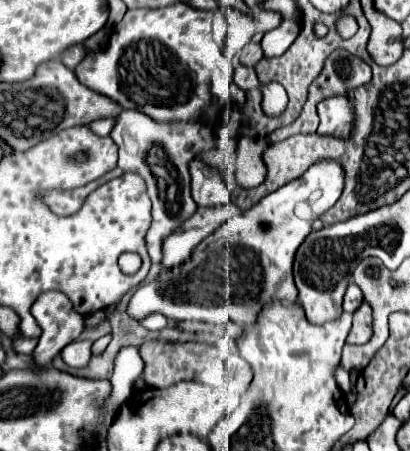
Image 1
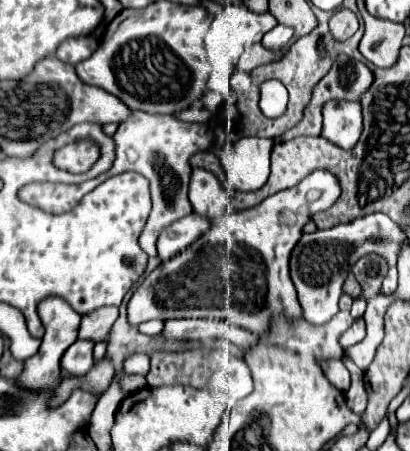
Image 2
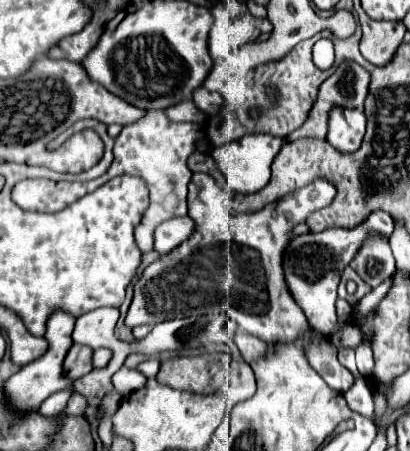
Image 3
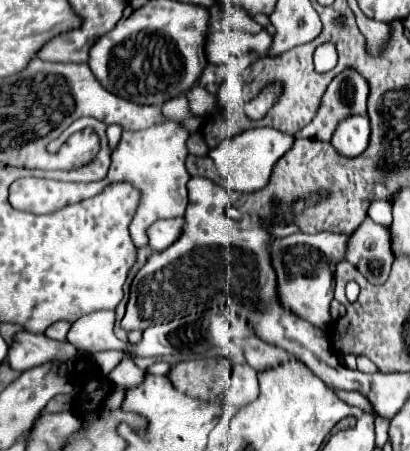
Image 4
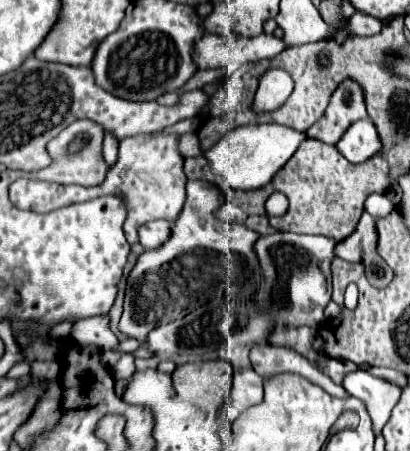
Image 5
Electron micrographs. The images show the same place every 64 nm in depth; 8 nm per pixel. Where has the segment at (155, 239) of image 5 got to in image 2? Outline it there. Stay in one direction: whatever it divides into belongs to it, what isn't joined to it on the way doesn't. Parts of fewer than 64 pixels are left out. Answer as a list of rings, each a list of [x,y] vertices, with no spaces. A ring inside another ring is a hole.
[[[190,214],[190,216],[184,216],[182,220],[172,222],[168,228],[160,232],[156,242],[160,260],[166,262],[170,260],[170,256],[188,248],[200,234],[204,234],[204,230],[208,230],[208,220],[204,220],[198,214]]]

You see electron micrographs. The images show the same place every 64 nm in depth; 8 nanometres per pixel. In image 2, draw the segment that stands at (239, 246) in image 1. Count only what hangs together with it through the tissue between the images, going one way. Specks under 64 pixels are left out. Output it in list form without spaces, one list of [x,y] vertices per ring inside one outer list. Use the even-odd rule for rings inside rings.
[[[196,168],[192,170],[192,180],[190,180],[190,204],[192,204],[192,212],[204,216],[210,222],[210,228],[196,240],[192,242],[186,250],[182,250],[180,254],[176,254],[172,260],[162,262],[158,268],[154,268],[152,272],[148,272],[142,280],[142,284],[138,286],[138,290],[134,292],[132,300],[128,302],[128,322],[132,326],[138,326],[140,322],[146,320],[170,320],[170,318],[192,318],[192,306],[196,306],[198,310],[208,310],[208,306],[216,306],[220,310],[226,310],[226,314],[222,314],[222,318],[228,318],[230,324],[240,326],[244,330],[250,330],[252,334],[264,336],[270,330],[270,324],[274,322],[276,316],[284,316],[288,320],[300,320],[302,318],[302,308],[298,304],[296,298],[296,290],[294,284],[290,280],[288,274],[288,260],[290,260],[290,252],[296,246],[296,242],[302,236],[302,226],[316,214],[322,210],[328,210],[336,198],[340,196],[340,184],[336,180],[336,176],[332,176],[330,172],[312,172],[308,178],[304,178],[298,186],[290,188],[290,190],[282,190],[270,198],[266,198],[262,204],[238,212],[238,214],[228,214],[228,212],[214,212],[212,208],[212,188],[214,182],[220,182],[212,172]]]

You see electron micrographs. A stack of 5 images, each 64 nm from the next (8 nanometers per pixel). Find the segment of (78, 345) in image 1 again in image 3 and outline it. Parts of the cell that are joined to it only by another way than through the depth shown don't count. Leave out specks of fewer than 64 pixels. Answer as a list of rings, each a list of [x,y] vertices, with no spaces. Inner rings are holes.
[[[72,346],[64,360],[64,372],[68,378],[82,378],[92,370],[92,350],[88,346]]]

